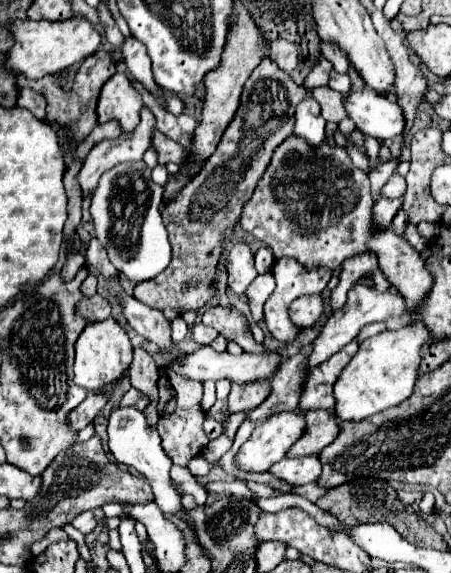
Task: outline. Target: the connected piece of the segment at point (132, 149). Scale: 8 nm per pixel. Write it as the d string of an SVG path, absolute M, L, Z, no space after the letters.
M142 107L140 123L132 133L122 133L116 139L106 139L94 145L78 173L78 185L82 189L82 197L92 197L102 173L112 169L114 165L122 161L140 161L144 151L150 147L152 129L154 129L154 115L146 107Z

